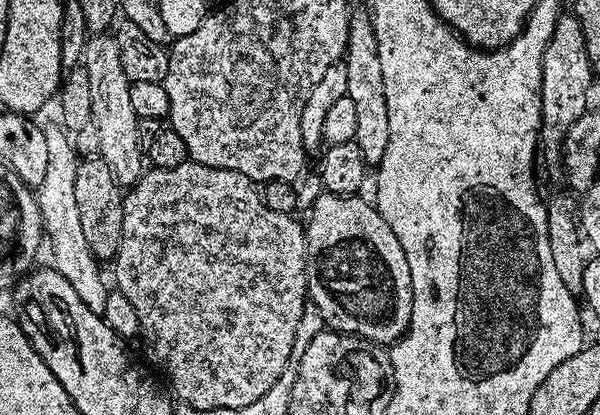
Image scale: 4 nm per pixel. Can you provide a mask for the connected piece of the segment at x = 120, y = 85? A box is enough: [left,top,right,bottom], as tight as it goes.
[82,34,146,188]

